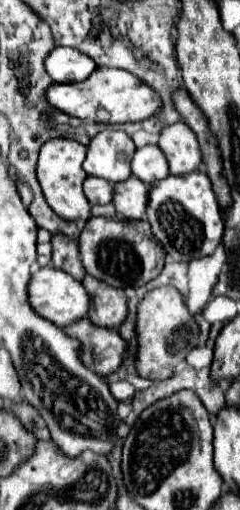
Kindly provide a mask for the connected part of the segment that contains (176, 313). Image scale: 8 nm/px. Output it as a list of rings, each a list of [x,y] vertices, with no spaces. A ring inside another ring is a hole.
[[[173,285],[157,287],[145,295],[139,303],[137,311],[137,337],[139,337],[139,353],[137,353],[137,373],[151,381],[167,379],[175,373],[175,369],[185,361],[187,353],[199,343],[199,323],[189,313],[185,305],[185,297]]]

